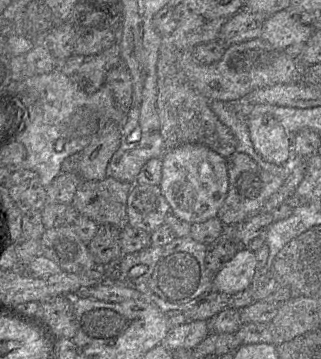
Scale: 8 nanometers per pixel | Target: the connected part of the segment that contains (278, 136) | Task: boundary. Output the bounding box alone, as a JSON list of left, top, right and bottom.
[246,114,292,165]

